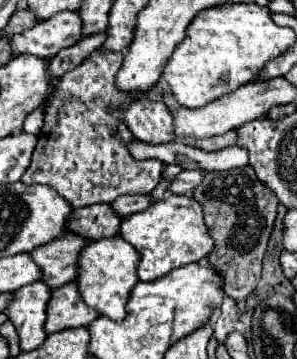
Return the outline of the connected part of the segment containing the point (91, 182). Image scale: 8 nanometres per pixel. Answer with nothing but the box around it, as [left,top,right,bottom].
[23,51,163,207]

